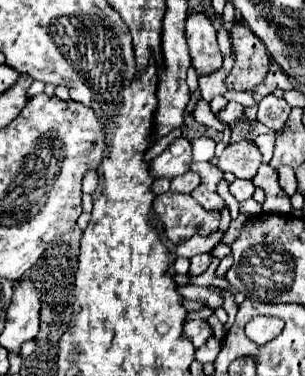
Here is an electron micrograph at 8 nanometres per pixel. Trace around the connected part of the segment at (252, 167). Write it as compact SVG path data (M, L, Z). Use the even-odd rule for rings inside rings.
M248 142L228 144L222 156L218 158L218 168L222 172L232 172L234 176L240 178L252 178L260 164L262 164L260 150L250 146Z

